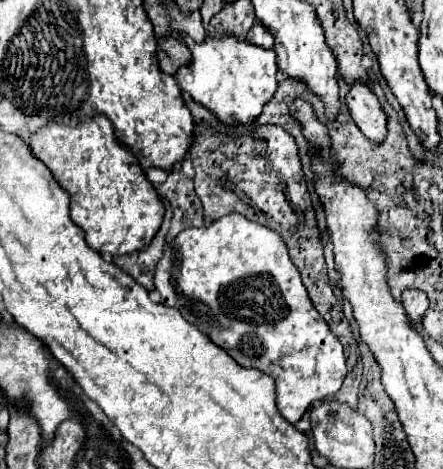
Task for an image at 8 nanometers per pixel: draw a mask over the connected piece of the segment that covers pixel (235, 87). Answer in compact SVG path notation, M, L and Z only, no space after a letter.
M224 36L222 40L206 38L202 44L192 42L190 38L184 40L192 52L192 62L188 66L182 66L176 72L176 80L182 90L188 90L194 102L200 106L208 108L222 124L226 126L250 126L254 120L262 114L262 108L270 98L274 96L278 88L278 64L276 64L276 54L272 50L260 50L258 46L248 46L244 40L236 40L232 36Z

